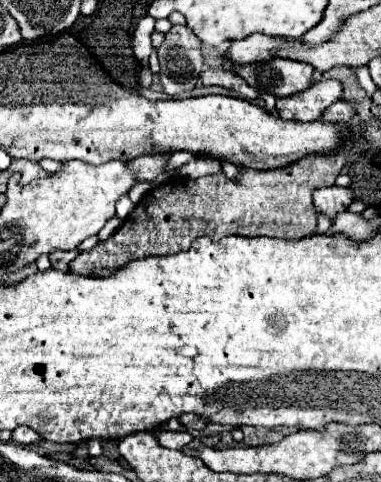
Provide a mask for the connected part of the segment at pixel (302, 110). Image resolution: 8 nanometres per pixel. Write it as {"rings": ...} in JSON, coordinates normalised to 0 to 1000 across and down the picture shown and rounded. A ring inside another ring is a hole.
{"rings":[[[890,166],[822,170],[811,187],[753,203],[727,203],[727,237],[743,249],[822,253],[885,207],[900,203],[900,174]]]}

